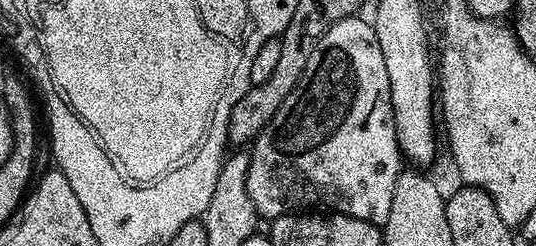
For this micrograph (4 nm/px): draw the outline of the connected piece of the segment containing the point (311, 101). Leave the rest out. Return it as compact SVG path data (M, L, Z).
M361 16L344 18L338 22L330 22L323 36L315 44L309 54L307 68L303 68L303 76L299 76L299 84L291 88L291 96L279 104L279 112L271 116L267 125L258 132L251 143L249 167L247 168L247 192L255 204L258 215L262 219L272 220L281 214L300 211L302 208L324 208L335 214L355 216L359 220L367 220L371 224L384 227L387 216L391 213L391 196L395 196L395 180L401 175L403 159L397 143L395 116L391 108L391 84L387 80L387 64L383 64L383 51L379 49L379 36L375 36L372 21L361 19Z

